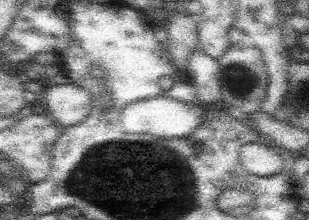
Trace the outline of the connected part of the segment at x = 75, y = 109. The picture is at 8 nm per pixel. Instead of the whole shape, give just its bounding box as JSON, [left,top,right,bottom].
[44,82,94,130]

